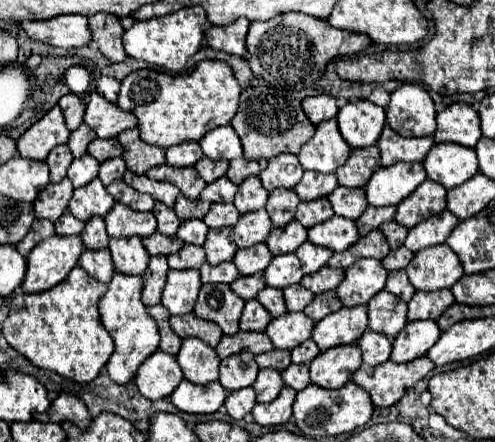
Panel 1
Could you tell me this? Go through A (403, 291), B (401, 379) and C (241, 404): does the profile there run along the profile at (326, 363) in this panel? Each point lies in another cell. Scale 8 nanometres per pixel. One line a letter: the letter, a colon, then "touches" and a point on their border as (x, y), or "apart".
A: apart
B: touches (355, 371)
C: apart

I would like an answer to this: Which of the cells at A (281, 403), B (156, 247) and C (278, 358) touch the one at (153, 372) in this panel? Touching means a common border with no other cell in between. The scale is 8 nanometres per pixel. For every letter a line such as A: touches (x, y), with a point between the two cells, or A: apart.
A: apart
B: apart
C: apart

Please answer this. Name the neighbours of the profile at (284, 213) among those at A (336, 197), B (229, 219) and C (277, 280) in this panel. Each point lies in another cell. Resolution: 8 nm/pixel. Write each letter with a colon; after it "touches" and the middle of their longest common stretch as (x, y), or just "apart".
A: apart
B: apart
C: apart

